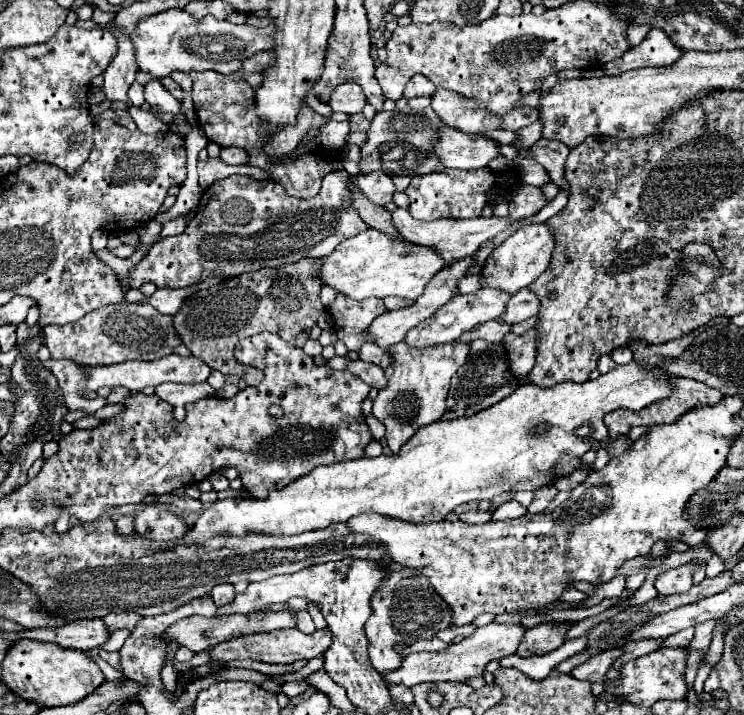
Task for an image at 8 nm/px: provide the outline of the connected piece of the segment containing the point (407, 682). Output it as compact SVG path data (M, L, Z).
M492 622L488 626L478 628L472 636L464 638L462 642L450 644L446 650L408 654L404 658L402 666L394 672L388 672L384 680L392 682L392 684L404 684L404 686L414 686L420 682L442 682L442 680L466 682L468 678L482 676L488 662L508 656L508 654L514 654L522 636L524 636L524 626L508 626L508 624L494 624Z

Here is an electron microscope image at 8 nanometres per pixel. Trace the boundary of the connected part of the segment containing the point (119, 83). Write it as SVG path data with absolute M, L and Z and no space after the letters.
M114 26L112 34L118 42L118 54L110 62L108 70L104 70L104 94L108 100L128 100L128 88L134 82L136 74L136 56L132 50L132 38L128 32L124 32L122 26Z

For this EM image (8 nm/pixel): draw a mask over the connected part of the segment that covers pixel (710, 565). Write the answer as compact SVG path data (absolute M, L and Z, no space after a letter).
M714 554L708 561L707 566L706 566L706 577L707 578L714 578L720 572L724 570L724 565L721 562L719 556L716 556Z

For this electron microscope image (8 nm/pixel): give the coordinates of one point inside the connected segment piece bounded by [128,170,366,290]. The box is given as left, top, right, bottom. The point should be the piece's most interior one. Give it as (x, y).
(241, 224)

